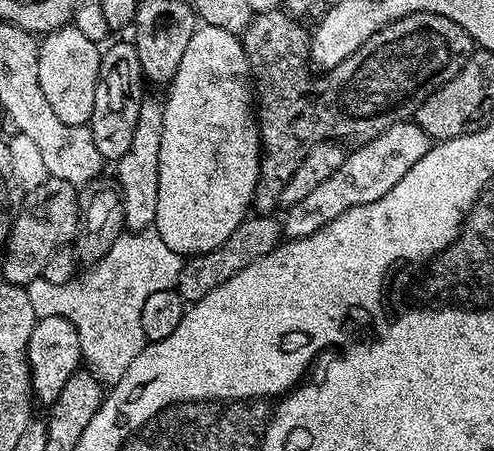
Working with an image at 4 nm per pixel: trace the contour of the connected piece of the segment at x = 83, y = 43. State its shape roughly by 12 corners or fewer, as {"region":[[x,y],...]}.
{"region":[[73,25],[43,36],[38,85],[66,125],[94,113],[101,48]]}

